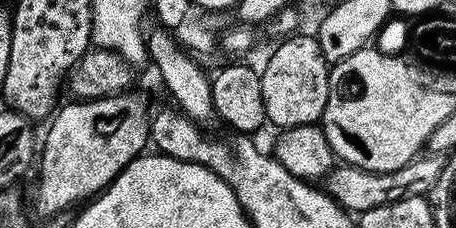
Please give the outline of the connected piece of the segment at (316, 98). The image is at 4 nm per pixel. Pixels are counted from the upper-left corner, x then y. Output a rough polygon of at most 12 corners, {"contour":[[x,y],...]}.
{"contour":[[317,36],[279,40],[261,66],[266,120],[322,120],[330,65]]}

